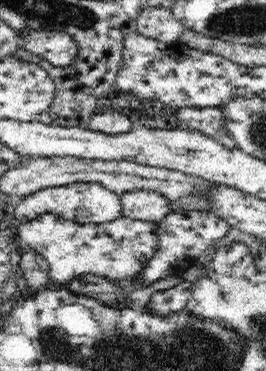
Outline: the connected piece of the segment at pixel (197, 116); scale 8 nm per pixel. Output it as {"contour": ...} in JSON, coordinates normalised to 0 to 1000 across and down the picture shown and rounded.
{"contour":[[[680,291],[643,305],[643,321],[613,321],[643,340],[748,353],[831,383],[846,396],[887,396],[842,350],[842,315],[823,291]]]}

